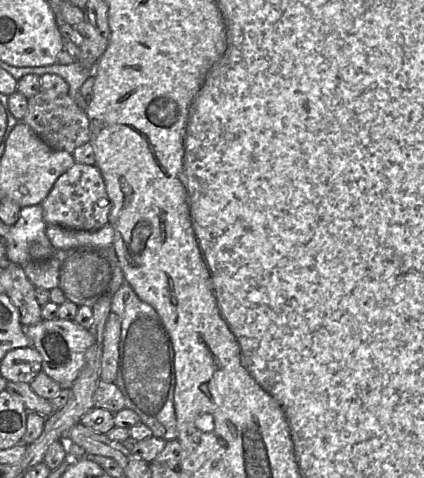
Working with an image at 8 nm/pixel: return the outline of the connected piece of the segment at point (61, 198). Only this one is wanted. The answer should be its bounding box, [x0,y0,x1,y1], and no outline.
[41,162,111,231]

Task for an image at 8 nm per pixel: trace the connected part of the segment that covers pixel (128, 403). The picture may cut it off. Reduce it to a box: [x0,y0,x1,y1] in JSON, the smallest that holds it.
[111,281,177,441]

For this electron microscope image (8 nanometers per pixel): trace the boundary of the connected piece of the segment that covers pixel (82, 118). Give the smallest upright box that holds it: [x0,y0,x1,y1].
[23,91,90,153]

